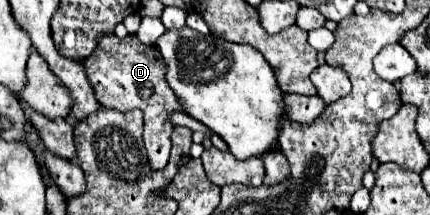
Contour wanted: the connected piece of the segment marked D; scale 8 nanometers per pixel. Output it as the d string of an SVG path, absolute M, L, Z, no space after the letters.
M115 34L101 36L95 52L85 60L85 70L89 76L91 86L95 88L95 96L99 102L103 102L105 108L113 108L120 112L128 112L133 108L143 110L145 114L145 130L151 132L147 138L157 140L159 144L147 144L147 158L149 166L153 170L163 170L169 160L171 150L171 130L173 124L167 120L167 116L173 110L179 110L179 102L175 100L175 94L171 88L167 88L165 82L165 64L159 56L159 50L155 46L145 46L137 40L137 36L129 34L125 38L117 38Z

